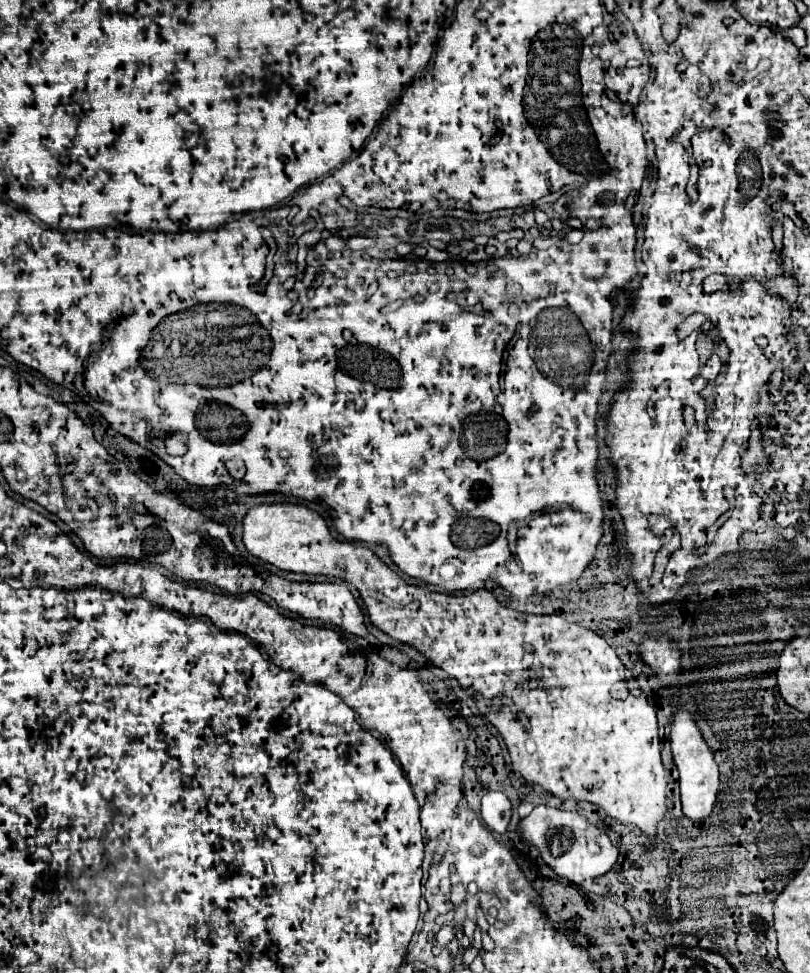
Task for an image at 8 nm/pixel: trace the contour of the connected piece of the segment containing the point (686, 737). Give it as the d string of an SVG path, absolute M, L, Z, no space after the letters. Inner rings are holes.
M677 710L673 714L673 724L671 724L671 748L673 748L673 758L677 764L677 770L681 774L679 784L681 784L681 802L683 802L683 812L687 818L701 822L703 818L709 818L713 812L715 800L717 800L717 790L719 790L719 770L713 760L713 752L705 744L701 732L697 730L695 722L691 720L689 712Z

